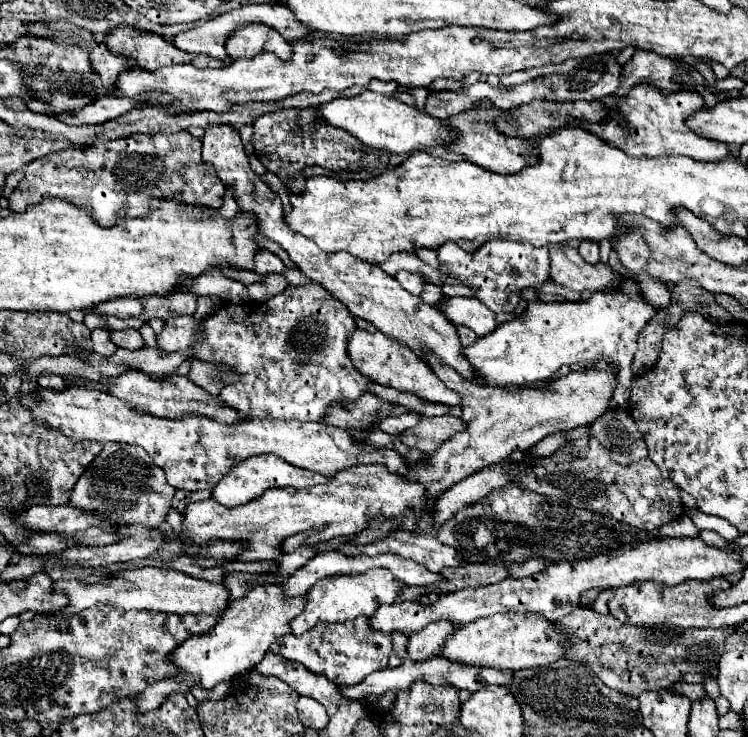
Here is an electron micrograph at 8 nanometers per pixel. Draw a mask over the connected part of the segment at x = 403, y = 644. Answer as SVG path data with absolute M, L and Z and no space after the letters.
M396 631L396 635L392 635L394 641L394 653L404 659L406 657L406 647L408 647L408 637L402 631Z

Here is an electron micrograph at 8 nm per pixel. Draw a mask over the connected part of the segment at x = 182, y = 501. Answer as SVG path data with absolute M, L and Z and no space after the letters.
M176 491L174 499L172 499L172 509L176 509L178 513L184 513L186 507L194 501L202 501L202 499L210 499L212 491Z

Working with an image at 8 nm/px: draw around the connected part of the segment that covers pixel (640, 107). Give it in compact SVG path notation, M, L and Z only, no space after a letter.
M634 87L628 97L618 99L616 111L620 111L628 123L632 123L632 135L628 131L620 131L620 127L600 127L600 123L576 123L582 129L596 133L600 139L622 149L632 157L658 157L658 155L688 155L696 161L720 161L726 159L732 151L726 143L716 143L712 139L696 135L688 129L686 119L696 111L704 109L704 97L696 91L676 91L670 95L660 95L660 91L652 91L652 87Z

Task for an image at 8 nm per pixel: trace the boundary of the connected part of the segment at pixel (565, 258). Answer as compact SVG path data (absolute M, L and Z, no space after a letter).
M552 245L550 251L550 279L558 285L564 285L572 291L590 291L606 289L610 291L612 285L616 285L622 277L614 275L608 265L598 263L590 265L580 259L580 253L570 247Z

